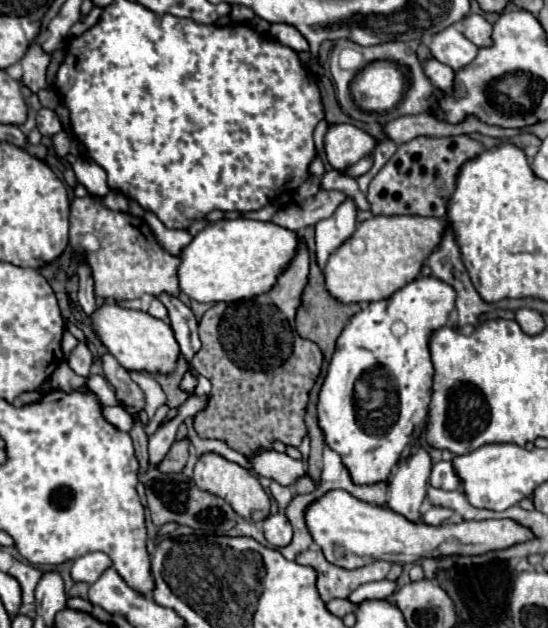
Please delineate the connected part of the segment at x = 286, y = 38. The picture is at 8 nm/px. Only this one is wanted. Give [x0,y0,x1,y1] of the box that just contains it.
[269,24,307,52]

